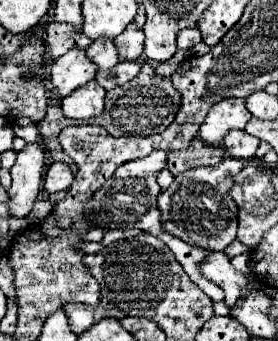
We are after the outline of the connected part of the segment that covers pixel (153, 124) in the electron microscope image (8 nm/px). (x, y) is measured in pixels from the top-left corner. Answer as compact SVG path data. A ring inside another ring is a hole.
M137 74L137 80L107 92L105 110L99 116L95 116L93 122L111 132L111 136L149 136L165 130L173 122L179 104L181 104L181 94L173 88L169 78L159 78L155 74L155 86L151 88L151 78L149 78L149 88L145 88L145 76ZM135 82L141 82L141 88L137 88Z

